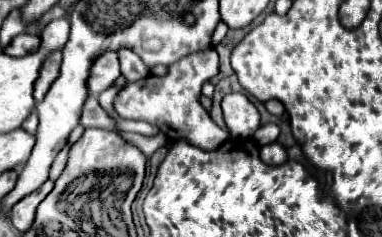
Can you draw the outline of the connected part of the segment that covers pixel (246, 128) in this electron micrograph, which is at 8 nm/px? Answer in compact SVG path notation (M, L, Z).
M243 93L223 97L223 117L233 139L249 139L259 129L259 111Z

